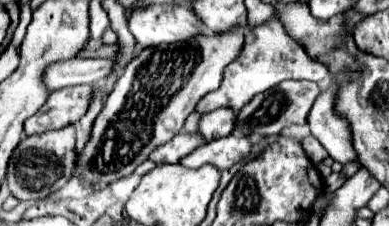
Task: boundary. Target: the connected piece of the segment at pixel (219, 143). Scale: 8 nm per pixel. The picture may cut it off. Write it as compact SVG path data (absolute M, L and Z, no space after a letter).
M230 135L230 137L220 137L214 139L202 147L198 147L194 153L184 157L180 163L188 165L192 169L198 169L206 163L216 165L220 171L232 167L234 163L246 159L252 151L252 139L246 135Z

